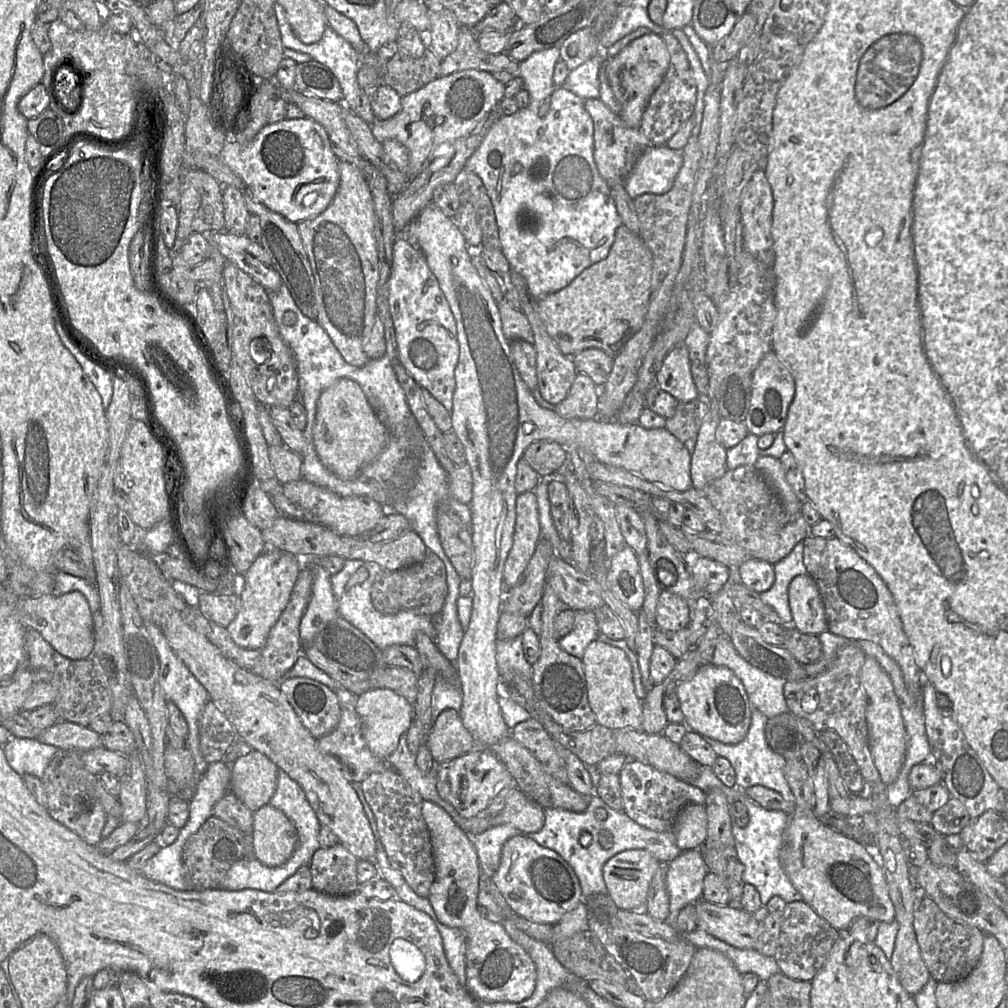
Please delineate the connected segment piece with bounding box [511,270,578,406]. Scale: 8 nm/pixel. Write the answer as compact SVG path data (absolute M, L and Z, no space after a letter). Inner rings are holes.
M511 270L511 280L518 292L521 312L528 319L534 335L533 345L536 350L536 373L539 393L545 401L556 406L567 397L578 372L572 358L564 355L547 334L543 321L539 316L537 300L530 293L525 279L516 271Z

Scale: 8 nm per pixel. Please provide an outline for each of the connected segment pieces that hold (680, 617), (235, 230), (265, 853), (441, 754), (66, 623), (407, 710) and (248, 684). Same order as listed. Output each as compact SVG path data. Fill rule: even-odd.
M661 591L655 613L657 627L670 631L685 629L690 621L690 606L681 596Z
M232 186L223 187L223 208L225 230L232 234L245 234L250 213L243 191Z
M266 804L253 812L251 841L253 856L265 866L277 867L294 852L297 832L283 812Z
M443 711L434 721L426 744L436 763L460 757L477 748L475 740L465 727L459 711Z
M74 591L61 595L47 594L38 598L19 598L16 614L27 628L37 630L59 654L72 660L90 657L94 647L93 614L82 593Z
M387 688L370 689L357 696L356 712L361 720L363 735L369 749L376 757L384 760L396 749L400 737L407 733L414 719L414 705Z
M179 613L171 614L161 630L177 657L207 690L210 699L232 724L238 738L246 742L252 750L256 750L268 757L280 770L283 770L300 785L321 826L328 827L337 836L338 842L351 854L358 860L374 861L376 852L375 840L352 782L319 749L316 739L304 727L278 687L278 683L266 680L227 659L204 635L187 624Z

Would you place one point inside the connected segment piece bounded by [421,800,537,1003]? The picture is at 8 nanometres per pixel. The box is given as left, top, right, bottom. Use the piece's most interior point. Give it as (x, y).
(498, 969)

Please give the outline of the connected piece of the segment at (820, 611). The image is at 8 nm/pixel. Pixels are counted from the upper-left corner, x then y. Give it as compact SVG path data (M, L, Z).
M808 574L791 580L788 602L793 625L799 632L819 635L827 630L823 601L815 581Z

